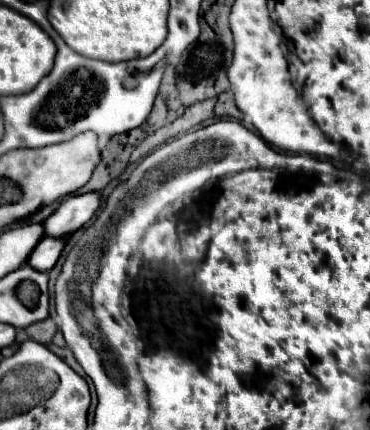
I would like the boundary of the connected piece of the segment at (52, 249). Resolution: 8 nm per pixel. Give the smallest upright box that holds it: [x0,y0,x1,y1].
[27,236,67,270]

